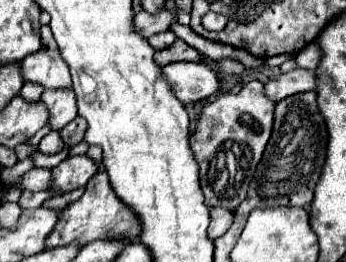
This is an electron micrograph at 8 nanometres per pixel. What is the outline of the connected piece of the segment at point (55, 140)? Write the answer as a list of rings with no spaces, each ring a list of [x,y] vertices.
[[[51,131],[51,133],[47,133],[47,135],[41,139],[37,151],[45,153],[45,155],[55,155],[55,153],[59,153],[63,147],[65,147],[65,143],[63,143],[61,135],[59,135],[57,131]]]

